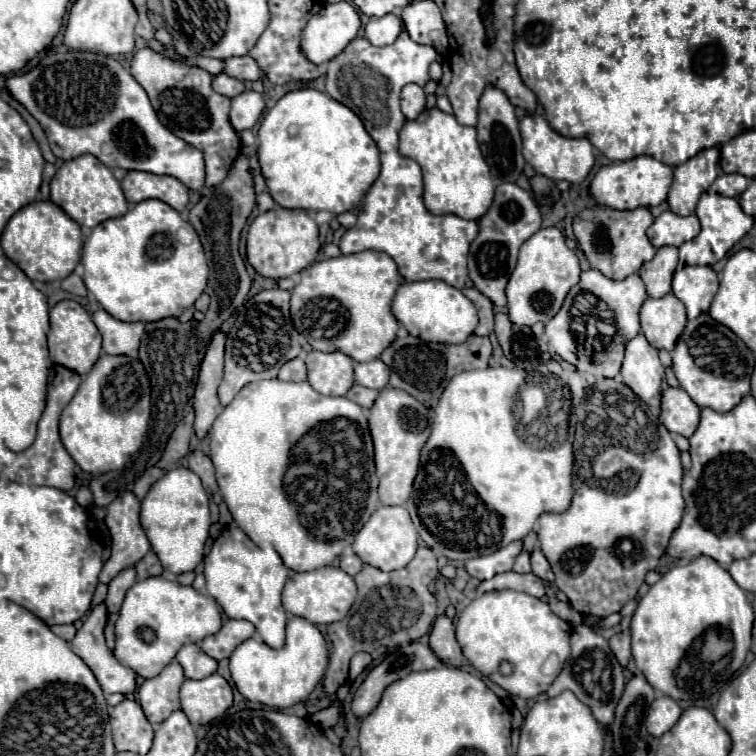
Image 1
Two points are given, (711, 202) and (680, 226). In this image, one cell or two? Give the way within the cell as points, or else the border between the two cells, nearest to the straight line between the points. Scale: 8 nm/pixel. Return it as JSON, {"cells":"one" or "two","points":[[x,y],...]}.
{"cells":"two","points":[[678,248],[681,245],[683,245],[683,243],[686,243],[687,241],[694,239],[700,233],[700,221],[696,214]]}

